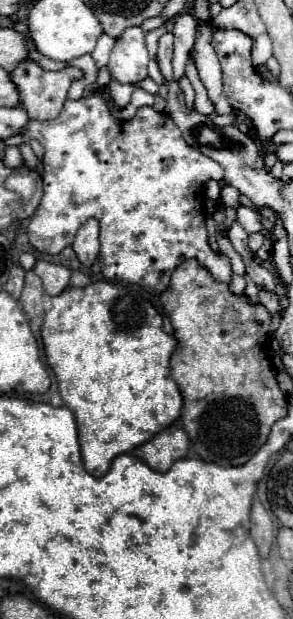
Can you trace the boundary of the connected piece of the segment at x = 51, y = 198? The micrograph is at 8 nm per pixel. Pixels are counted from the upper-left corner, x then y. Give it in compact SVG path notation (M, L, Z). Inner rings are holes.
M90 95L90 97L82 97L82 99L76 99L76 101L66 101L64 103L64 109L62 113L52 119L52 121L30 121L28 127L24 129L24 137L26 139L36 139L40 141L40 145L44 147L44 195L42 195L42 201L40 205L36 207L32 219L30 219L30 225L28 225L28 237L30 237L30 243L40 251L40 253L60 253L64 247L70 245L70 241L74 241L74 231L80 229L82 223L86 223L86 219L94 217L100 221L100 265L102 265L102 273L106 279L114 279L114 281L126 281L126 283L136 283L140 287L144 287L148 293L152 295L160 295L168 283L170 283L170 275L172 271L186 259L190 257L196 257L200 261L202 267L206 267L218 281L222 283L230 283L232 279L232 269L230 269L230 259L224 255L224 253L218 253L210 247L208 243L208 231L206 231L206 215L204 215L204 183L214 179L214 181L222 181L224 179L224 171L222 167L208 159L204 153L196 151L194 147L190 147L184 137L180 135L180 129L176 127L176 123L172 123L172 119L166 115L166 113L158 113L154 111L154 107L142 107L138 109L136 117L132 121L118 121L106 101L98 95Z

